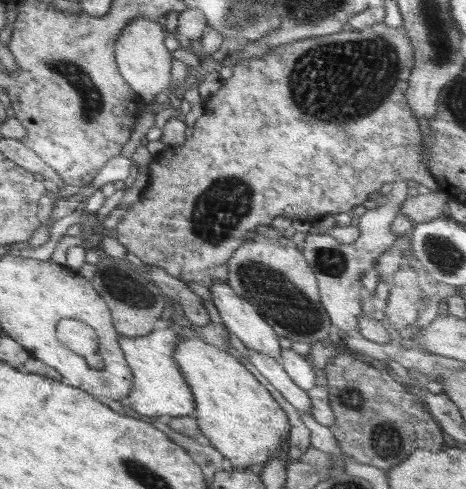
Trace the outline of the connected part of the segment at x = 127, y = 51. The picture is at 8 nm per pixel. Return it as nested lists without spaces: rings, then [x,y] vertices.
[[[137,18],[124,30],[116,42],[116,61],[120,74],[125,77],[140,97],[145,98],[147,104],[152,104],[158,92],[170,84],[170,70],[172,70],[172,56],[164,46],[164,30],[153,19]]]

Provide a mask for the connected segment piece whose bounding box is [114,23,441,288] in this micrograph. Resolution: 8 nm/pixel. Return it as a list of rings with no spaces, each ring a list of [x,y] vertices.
[[[383,23],[372,29],[355,29],[332,34],[332,36],[305,38],[293,44],[275,46],[272,50],[265,52],[265,56],[240,60],[232,64],[232,76],[222,80],[220,89],[210,96],[205,104],[204,110],[208,110],[212,115],[204,114],[195,122],[192,136],[188,137],[183,145],[152,157],[148,163],[150,169],[148,188],[141,195],[141,199],[130,205],[125,212],[114,229],[115,238],[125,246],[128,252],[136,256],[139,265],[152,263],[182,282],[193,282],[209,288],[216,281],[226,282],[229,277],[228,262],[236,250],[248,240],[245,236],[246,232],[254,230],[257,226],[270,225],[276,216],[287,216],[292,220],[314,223],[327,214],[350,213],[350,210],[360,202],[364,203],[364,200],[368,200],[372,192],[380,191],[382,184],[388,185],[398,181],[414,180],[431,191],[440,190],[441,181],[437,181],[432,173],[422,166],[423,150],[420,146],[422,132],[405,95],[409,87],[409,76],[415,64],[416,51],[405,29],[390,28]]]

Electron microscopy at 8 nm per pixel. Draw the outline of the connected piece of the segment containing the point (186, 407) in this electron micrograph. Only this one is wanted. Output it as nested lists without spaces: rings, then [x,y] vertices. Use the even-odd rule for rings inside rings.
[[[163,325],[146,336],[118,338],[126,363],[132,368],[135,376],[133,392],[128,396],[132,401],[130,406],[132,410],[144,416],[160,417],[167,414],[176,417],[194,413],[196,403],[194,403],[193,388],[188,387],[180,373],[180,367],[174,363],[171,355],[179,341],[177,332],[178,329]]]

